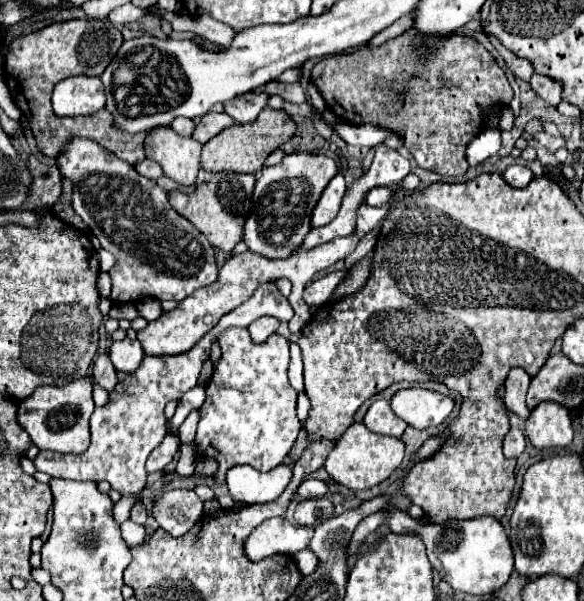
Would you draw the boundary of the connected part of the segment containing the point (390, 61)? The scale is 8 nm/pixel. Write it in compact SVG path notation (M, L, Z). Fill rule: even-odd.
M406 30L404 34L386 40L380 46L366 46L356 52L346 52L330 58L322 58L312 64L310 70L310 82L320 90L326 108L330 108L340 120L362 126L382 126L394 134L398 134L404 140L404 146L412 152L416 162L426 168L434 170L442 176L462 176L468 170L466 162L466 146L468 142L486 128L486 114L492 108L510 106L510 100L514 96L506 72L498 66L494 56L474 38L452 34L444 40L438 40L430 52L430 56L416 66L416 46L424 44L424 36L420 36L416 30ZM394 90L400 90L404 94L404 102L400 104L398 98L394 98Z

